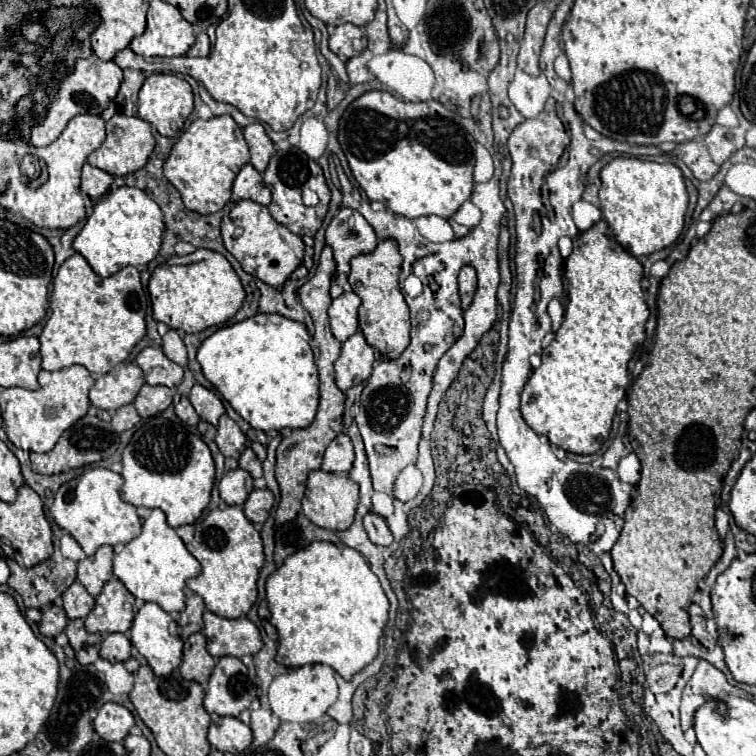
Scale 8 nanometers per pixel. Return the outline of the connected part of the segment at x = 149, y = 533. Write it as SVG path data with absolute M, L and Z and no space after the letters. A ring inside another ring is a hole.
M153 510L151 516L143 522L141 534L131 540L115 558L113 572L123 582L123 586L143 602L155 602L165 612L181 612L185 606L185 582L201 572L199 562L189 554L183 540L167 524L161 510Z

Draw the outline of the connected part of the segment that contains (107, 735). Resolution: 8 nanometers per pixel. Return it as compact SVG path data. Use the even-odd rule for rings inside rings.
M115 702L103 704L93 722L95 732L107 742L121 742L129 734L133 724L135 724L133 714L125 706Z

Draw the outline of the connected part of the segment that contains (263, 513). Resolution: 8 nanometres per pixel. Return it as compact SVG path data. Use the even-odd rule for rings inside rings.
M267 488L265 490L253 490L247 496L245 504L243 504L243 512L245 512L245 516L251 522L263 524L269 518L269 512L273 508L273 502L275 502L275 498L273 498L271 490L267 490Z

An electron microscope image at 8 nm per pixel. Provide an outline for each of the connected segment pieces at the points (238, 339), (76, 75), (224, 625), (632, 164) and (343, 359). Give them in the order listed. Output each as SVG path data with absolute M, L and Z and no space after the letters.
M255 314L213 332L197 350L203 376L255 430L307 428L319 406L319 378L307 326L279 314Z
M87 58L87 60L77 60L75 62L75 70L61 78L59 84L57 84L57 92L59 96L55 96L55 100L49 104L47 108L47 116L43 122L35 124L31 128L31 136L29 136L29 142L33 146L47 146L51 142L57 140L57 136L63 132L65 124L77 116L77 114L97 114L101 116L101 112L107 108L109 100L115 98L117 90L119 90L119 82L123 78L123 70L115 64L115 62L105 62L101 58Z
M213 612L203 614L205 620L205 636L207 650L213 658L235 656L241 658L245 654L257 654L263 648L261 632L249 618L223 618Z
M621 156L601 170L599 206L617 242L633 256L649 256L671 246L683 232L687 212L687 188L683 172L675 164L659 164Z
M357 332L351 336L341 350L339 360L335 362L337 386L347 392L351 386L361 384L371 376L371 364L375 360L375 350L365 342L365 336Z

